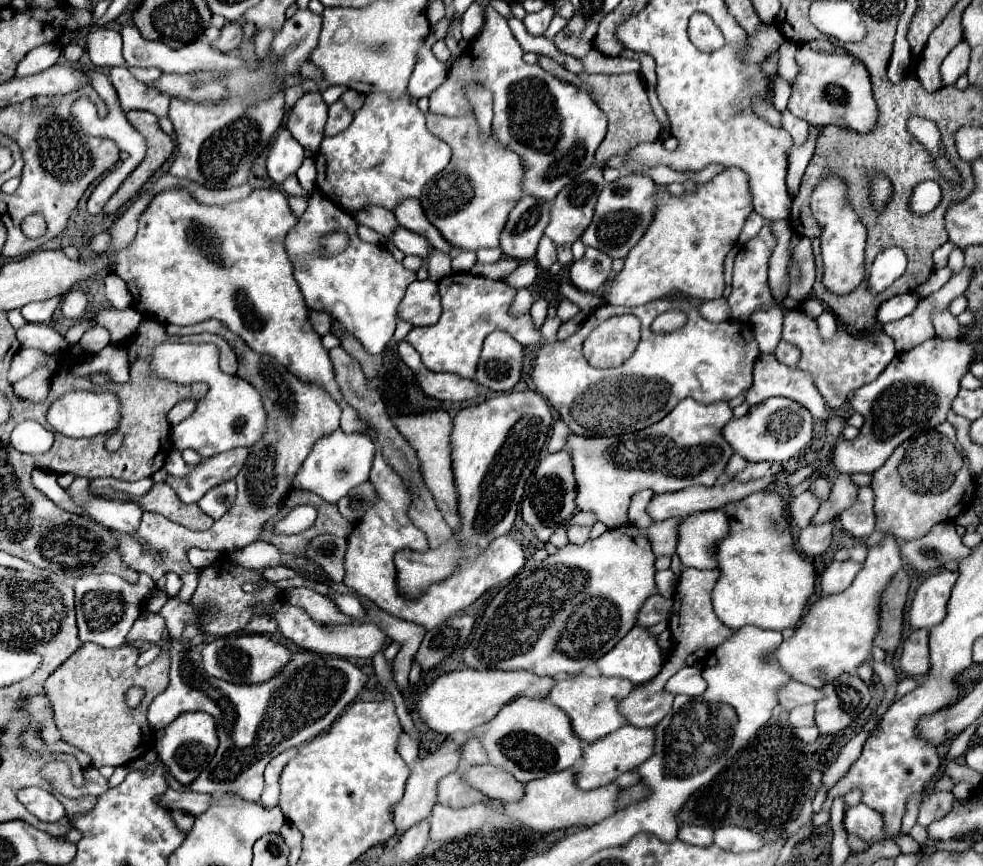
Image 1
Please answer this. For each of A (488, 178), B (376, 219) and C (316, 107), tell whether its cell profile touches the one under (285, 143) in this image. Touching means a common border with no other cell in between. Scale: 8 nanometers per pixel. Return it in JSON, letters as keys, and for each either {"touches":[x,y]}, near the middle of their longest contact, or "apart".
{"A":"apart","B":"apart","C":{"touches":[294,137]}}

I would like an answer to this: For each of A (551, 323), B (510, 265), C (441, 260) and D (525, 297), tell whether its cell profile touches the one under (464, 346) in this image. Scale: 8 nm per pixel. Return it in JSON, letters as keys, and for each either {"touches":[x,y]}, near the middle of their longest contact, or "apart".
{"A":{"touches":[541,335]},"B":{"touches":[486,276]},"C":{"touches":[445,275]},"D":{"touches":[510,305]}}

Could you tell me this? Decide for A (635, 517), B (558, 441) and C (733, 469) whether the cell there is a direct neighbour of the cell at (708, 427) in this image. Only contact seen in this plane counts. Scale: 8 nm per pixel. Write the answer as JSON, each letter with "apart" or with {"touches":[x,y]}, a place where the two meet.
{"A":{"touches":[632,497]},"B":{"touches":[566,440]},"C":{"touches":[726,464]}}

